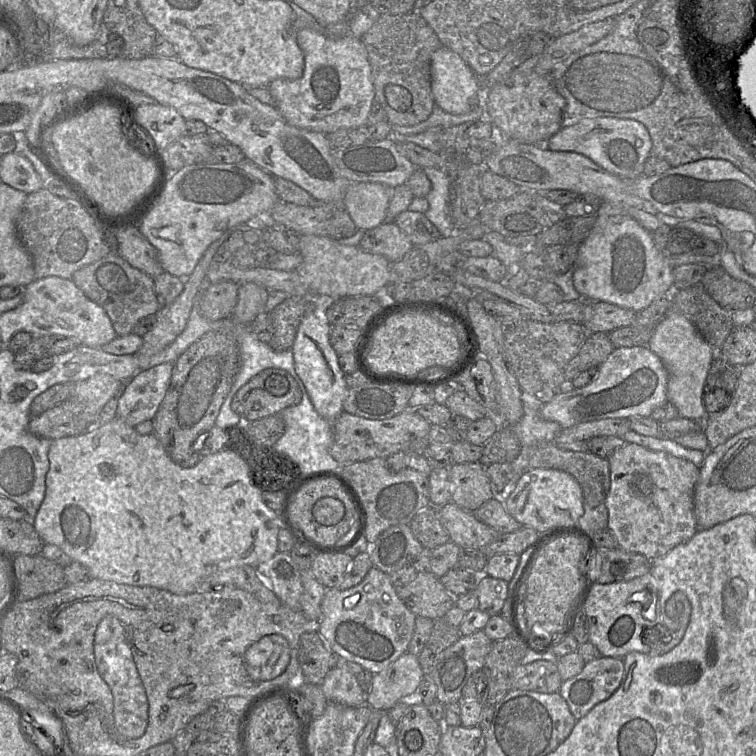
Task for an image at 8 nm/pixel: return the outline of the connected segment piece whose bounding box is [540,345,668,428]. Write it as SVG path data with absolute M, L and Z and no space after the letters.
M647 345L615 348L598 366L598 375L594 381L580 388L567 384L541 407L540 416L544 420L559 423L562 428L606 418L649 417L655 408L667 401L667 382L668 373L663 361Z

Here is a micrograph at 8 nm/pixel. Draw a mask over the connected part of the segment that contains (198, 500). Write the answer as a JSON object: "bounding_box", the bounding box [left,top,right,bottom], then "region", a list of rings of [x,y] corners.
{"bounding_box":[32,417,282,595],"region":[[[115,417],[111,421],[104,424],[96,424],[93,427],[87,429],[85,432],[73,435],[73,436],[64,436],[58,439],[51,440],[49,451],[49,470],[46,474],[45,480],[45,497],[39,507],[39,510],[32,521],[35,530],[39,534],[40,538],[44,543],[50,543],[61,548],[72,560],[80,562],[84,565],[90,572],[91,578],[98,578],[103,580],[110,580],[117,583],[134,585],[134,586],[153,586],[159,589],[168,590],[177,595],[186,595],[194,592],[198,592],[201,590],[214,590],[206,588],[207,577],[215,574],[216,572],[220,572],[223,570],[227,570],[230,568],[235,568],[244,565],[250,565],[252,567],[257,567],[260,563],[263,563],[270,558],[272,558],[278,552],[278,532],[282,528],[282,523],[280,521],[278,512],[267,507],[262,499],[262,492],[253,484],[250,478],[250,470],[244,460],[234,451],[229,448],[224,448],[216,453],[202,456],[197,464],[193,467],[182,467],[175,463],[171,457],[168,455],[166,450],[164,449],[161,442],[155,436],[154,433],[141,435],[139,434],[135,427],[132,427],[125,423],[118,417]]]}

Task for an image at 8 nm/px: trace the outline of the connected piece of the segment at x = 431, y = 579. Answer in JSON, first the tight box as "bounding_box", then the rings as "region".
{"bounding_box":[396,572,455,620],"region":[[[417,572],[411,582],[396,588],[396,592],[412,613],[433,620],[442,619],[455,605],[455,597],[431,572]]]}

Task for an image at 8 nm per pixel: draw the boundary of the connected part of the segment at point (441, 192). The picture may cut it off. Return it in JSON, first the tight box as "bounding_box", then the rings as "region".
{"bounding_box":[421,167,455,237],"region":[[[434,167],[421,169],[431,182],[431,190],[426,196],[429,207],[424,215],[438,229],[441,237],[451,236],[455,232],[450,215],[451,178],[441,169]]]}

